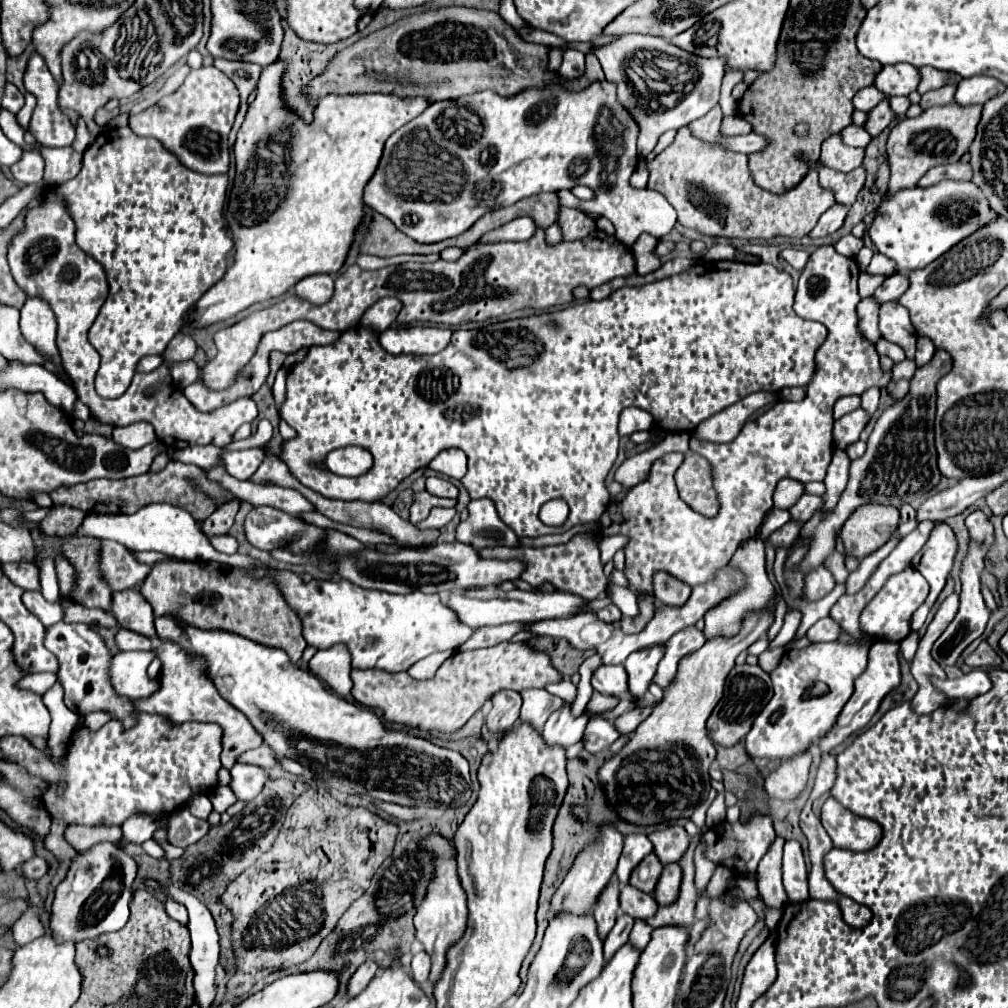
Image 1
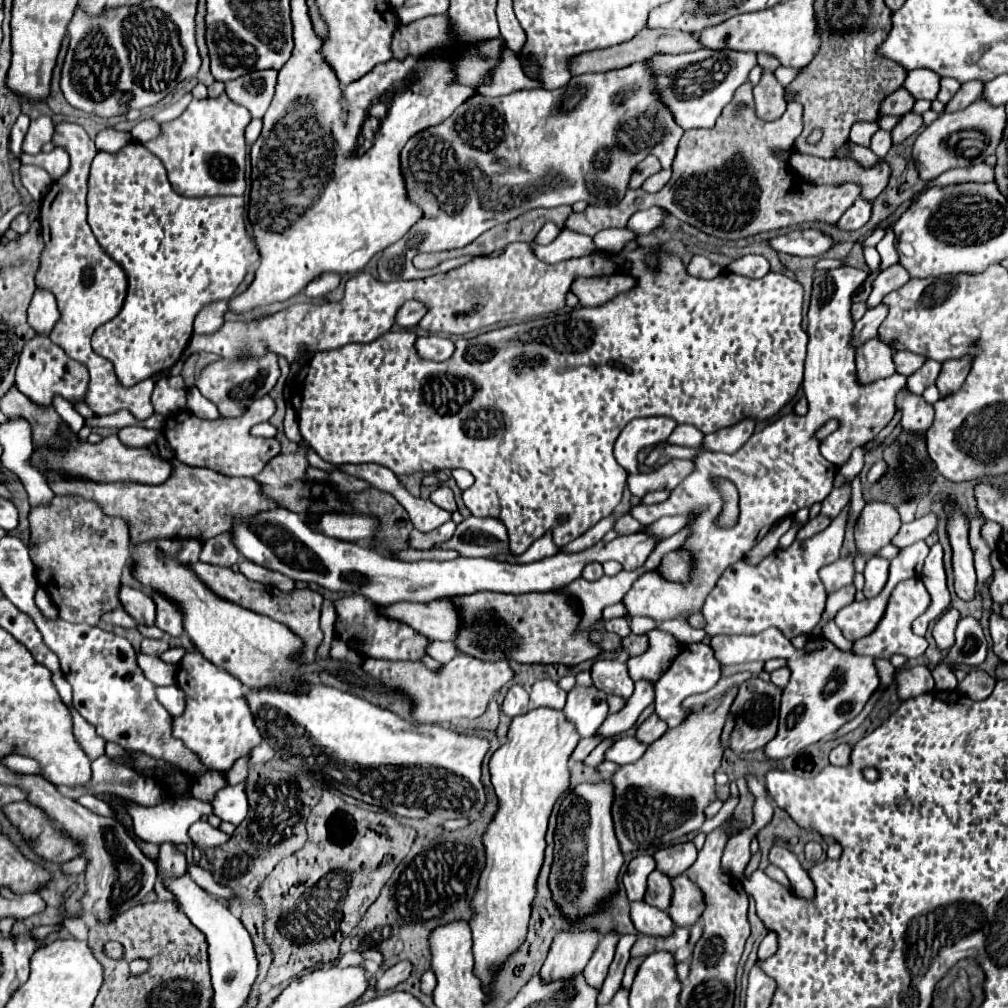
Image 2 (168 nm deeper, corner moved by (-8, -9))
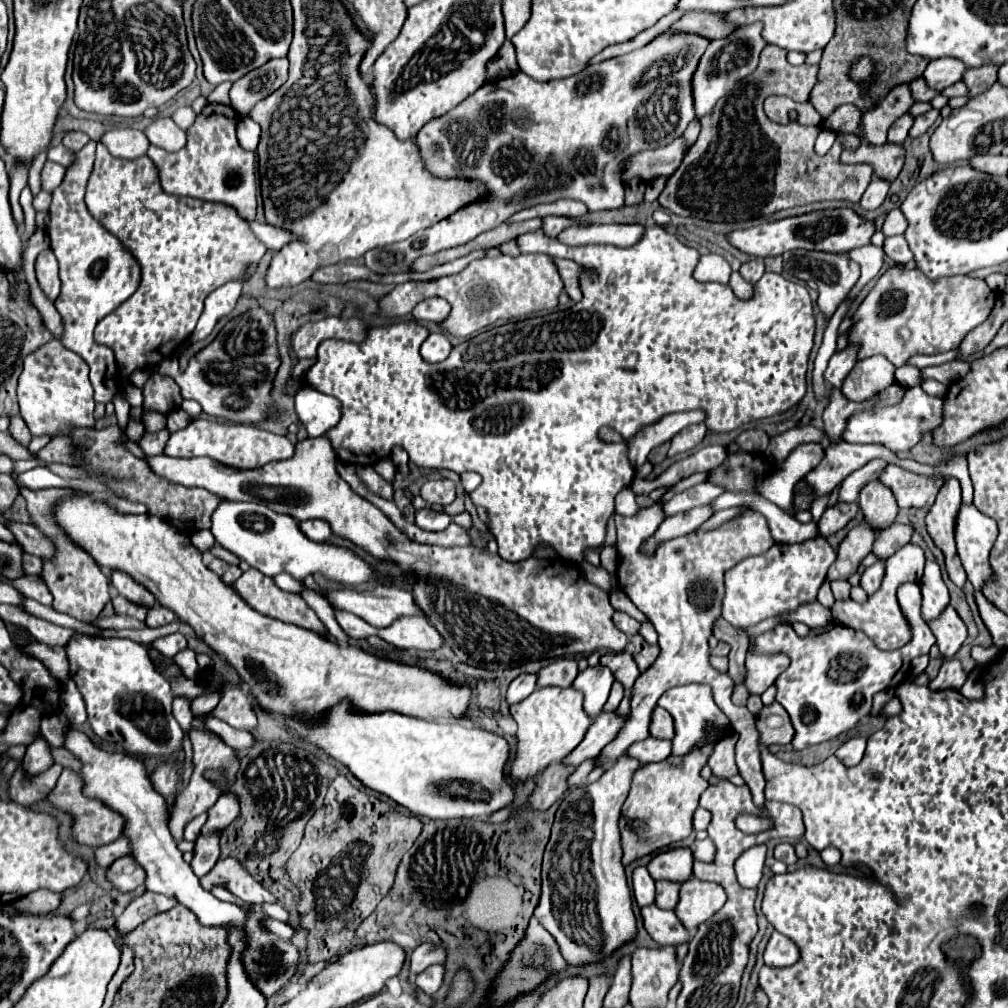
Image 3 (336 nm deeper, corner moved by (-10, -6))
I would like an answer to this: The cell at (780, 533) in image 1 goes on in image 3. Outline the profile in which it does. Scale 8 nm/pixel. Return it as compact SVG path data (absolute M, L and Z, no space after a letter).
M838 502L834 506L830 506L820 522L818 522L818 530L820 530L820 536L830 536L830 534L836 534L838 530L842 530L850 520L854 520L858 514L858 504L852 502L852 504L846 504L846 502Z

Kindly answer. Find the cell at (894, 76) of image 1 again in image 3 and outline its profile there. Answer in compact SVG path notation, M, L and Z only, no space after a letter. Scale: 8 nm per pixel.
M940 58L940 60L932 60L928 64L928 68L924 70L924 78L928 82L930 88L936 90L944 90L950 84L956 84L958 80L962 80L964 76L964 62L956 60L956 58Z

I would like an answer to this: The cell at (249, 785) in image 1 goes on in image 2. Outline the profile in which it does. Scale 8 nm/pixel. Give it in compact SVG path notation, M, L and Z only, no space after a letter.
M246 783L228 785L222 791L218 791L216 799L212 801L214 815L222 821L230 821L234 825L240 825L240 821L248 813L248 799L246 799Z

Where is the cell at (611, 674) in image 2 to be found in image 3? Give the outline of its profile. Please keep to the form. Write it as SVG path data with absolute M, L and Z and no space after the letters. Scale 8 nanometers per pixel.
M622 650L622 652L608 652L608 654L604 654L600 658L600 662L612 670L614 678L618 682L622 682L622 686L626 690L630 690L634 680L640 676L640 670L638 670L636 662L632 660L632 654L626 652L626 650Z

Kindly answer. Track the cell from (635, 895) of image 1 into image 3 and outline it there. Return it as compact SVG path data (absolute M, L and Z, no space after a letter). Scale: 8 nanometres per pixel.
M656 904L642 910L644 928L658 946L680 946L688 942L688 930L672 910L662 910Z

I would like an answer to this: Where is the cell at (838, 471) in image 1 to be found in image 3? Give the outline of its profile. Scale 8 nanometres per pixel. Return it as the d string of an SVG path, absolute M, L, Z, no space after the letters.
M820 536L802 544L774 544L766 554L748 556L726 572L726 598L722 618L732 626L748 628L758 622L792 612L802 604L814 602L820 584L826 580L826 570L836 560L834 548Z

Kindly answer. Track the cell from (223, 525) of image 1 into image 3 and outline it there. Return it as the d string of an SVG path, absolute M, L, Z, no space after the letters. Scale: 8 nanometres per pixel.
M214 558L208 568L210 568L214 574L218 574L228 586L234 586L234 582L238 580L238 576L242 576L242 570L240 570L238 566L232 566L232 564L222 562L222 560L218 560L218 558Z

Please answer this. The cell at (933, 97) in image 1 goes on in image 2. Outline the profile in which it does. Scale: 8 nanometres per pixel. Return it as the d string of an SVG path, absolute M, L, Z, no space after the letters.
M970 81L970 83L966 83L966 85L962 85L960 89L958 89L958 93L954 95L954 99L950 99L948 101L948 105L946 105L946 113L954 113L954 111L962 111L966 105L970 105L970 103L974 103L976 99L980 99L982 97L982 83L980 81Z

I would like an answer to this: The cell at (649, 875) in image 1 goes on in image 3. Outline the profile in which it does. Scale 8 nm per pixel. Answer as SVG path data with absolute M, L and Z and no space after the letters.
M668 880L656 882L656 906L664 910L674 910L678 904L678 890L680 884L676 882L668 882Z

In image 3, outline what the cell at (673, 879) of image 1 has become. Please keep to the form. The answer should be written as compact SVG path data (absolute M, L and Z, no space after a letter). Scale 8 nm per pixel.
M690 878L680 888L680 902L676 906L676 916L680 922L692 930L702 922L710 920L714 912L722 908L726 902L726 892L716 882L702 882L698 878Z

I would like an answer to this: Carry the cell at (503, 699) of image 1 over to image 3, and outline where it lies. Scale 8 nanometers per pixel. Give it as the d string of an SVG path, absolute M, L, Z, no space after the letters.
M520 674L518 678L514 678L510 682L508 688L508 704L516 704L520 700L524 700L526 696L530 696L536 690L536 674Z

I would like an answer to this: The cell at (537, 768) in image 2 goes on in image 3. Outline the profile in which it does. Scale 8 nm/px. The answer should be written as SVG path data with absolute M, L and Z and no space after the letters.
M536 688L520 704L512 704L510 712L518 722L518 750L512 760L512 778L526 780L538 776L550 762L564 760L584 738L592 718L584 712L582 696L568 688Z

